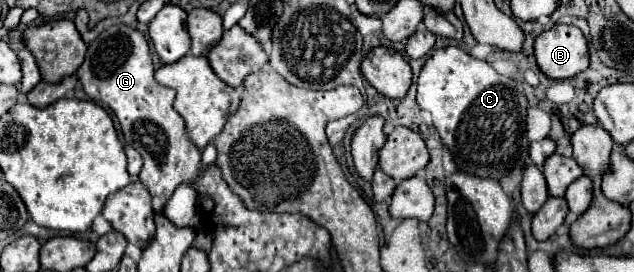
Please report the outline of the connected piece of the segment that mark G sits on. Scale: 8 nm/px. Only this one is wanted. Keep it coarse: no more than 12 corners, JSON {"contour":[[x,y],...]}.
{"contour":[[107,28],[77,78],[143,156],[159,214],[201,152],[143,34]]}

